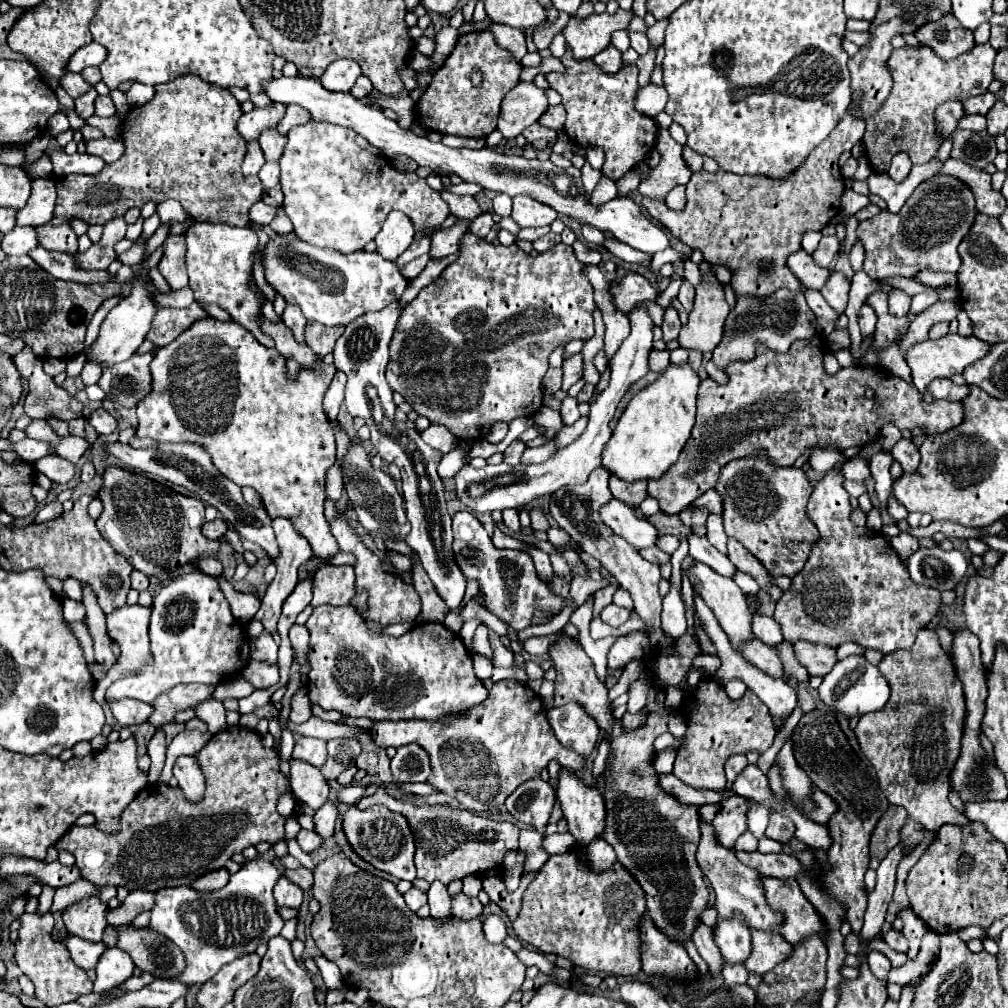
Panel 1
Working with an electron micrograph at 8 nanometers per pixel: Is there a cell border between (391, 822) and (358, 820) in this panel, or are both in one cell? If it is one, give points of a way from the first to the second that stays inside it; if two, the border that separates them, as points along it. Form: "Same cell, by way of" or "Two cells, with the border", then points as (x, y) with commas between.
Same cell, by way of (387, 814)

